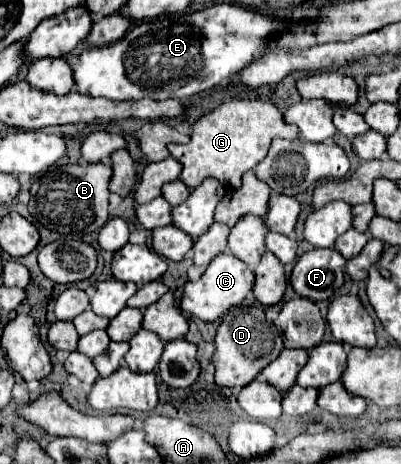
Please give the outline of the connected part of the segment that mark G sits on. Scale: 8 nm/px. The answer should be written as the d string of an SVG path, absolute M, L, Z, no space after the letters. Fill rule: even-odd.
M230 99L218 105L214 111L198 117L192 123L190 141L184 145L170 143L170 155L182 163L180 179L190 189L200 185L206 175L216 177L224 187L238 189L242 181L242 173L250 171L266 157L268 145L274 137L282 139L296 139L298 129L282 119L282 111L276 109L272 103L260 103L256 99Z

